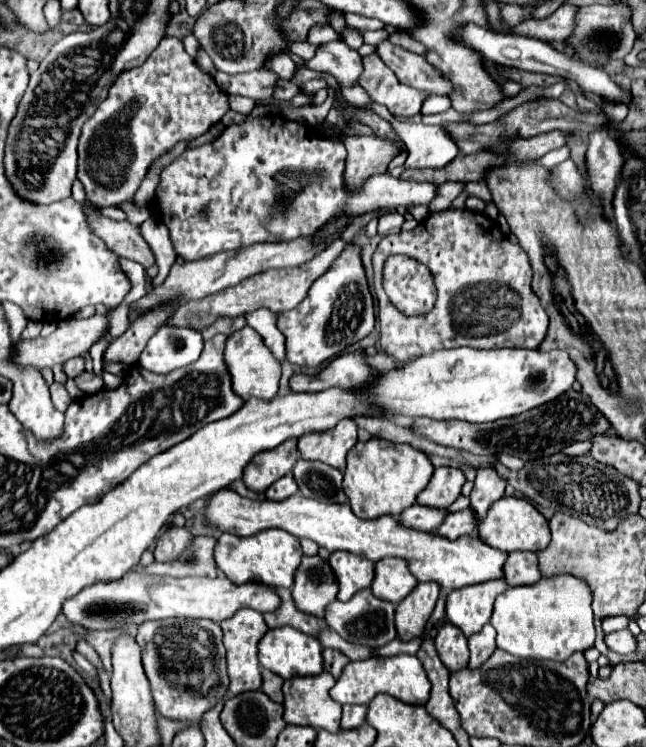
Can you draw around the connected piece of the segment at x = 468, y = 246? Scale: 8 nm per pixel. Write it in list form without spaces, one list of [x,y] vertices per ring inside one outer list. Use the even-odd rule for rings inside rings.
[[[446,209],[432,213],[428,219],[416,225],[414,231],[400,231],[396,235],[386,235],[378,243],[374,255],[374,291],[378,299],[378,319],[380,319],[380,345],[382,349],[398,359],[400,363],[414,361],[420,355],[428,355],[450,347],[474,347],[474,349],[498,349],[498,347],[524,347],[538,349],[548,333],[548,315],[540,305],[538,295],[532,291],[532,269],[522,247],[510,243],[500,231],[500,225],[488,219],[484,213],[474,213],[468,209]],[[402,253],[420,263],[424,263],[434,277],[438,299],[434,309],[422,317],[402,315],[386,297],[382,289],[382,267],[388,255]]]

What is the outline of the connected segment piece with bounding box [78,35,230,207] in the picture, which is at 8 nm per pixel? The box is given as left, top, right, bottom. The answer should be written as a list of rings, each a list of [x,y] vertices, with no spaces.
[[[162,37],[152,55],[136,69],[122,73],[108,91],[108,97],[98,105],[96,113],[84,123],[78,143],[78,179],[84,185],[86,199],[96,207],[112,207],[132,201],[148,167],[154,159],[168,153],[176,143],[196,139],[206,133],[230,109],[228,93],[222,91],[214,77],[202,71],[196,61],[184,51],[182,39]]]

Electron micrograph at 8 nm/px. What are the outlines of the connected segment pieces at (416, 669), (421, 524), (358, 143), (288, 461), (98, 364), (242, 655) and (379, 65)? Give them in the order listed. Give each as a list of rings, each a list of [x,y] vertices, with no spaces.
[[[394,655],[394,657],[370,657],[366,661],[350,661],[340,679],[336,681],[336,685],[332,687],[332,699],[338,701],[340,705],[368,705],[378,693],[388,693],[404,703],[410,703],[410,705],[424,705],[428,701],[428,695],[430,695],[430,681],[426,679],[426,671],[422,667],[422,661],[414,655]]]
[[[414,503],[412,507],[408,507],[406,511],[400,513],[400,519],[402,519],[402,523],[406,523],[408,527],[414,527],[418,531],[434,531],[436,527],[442,525],[446,515],[448,515],[446,509],[424,507],[424,505]]]
[[[344,135],[342,141],[346,143],[348,157],[346,157],[346,183],[350,189],[358,189],[362,185],[362,179],[368,179],[368,175],[378,175],[388,171],[388,163],[400,153],[400,147],[392,139],[382,139],[378,135]]]
[[[286,439],[282,447],[274,447],[274,451],[260,451],[250,459],[244,467],[242,481],[248,489],[256,493],[264,493],[274,481],[284,477],[298,459],[298,439]]]
[[[102,338],[95,344],[93,344],[93,346],[89,350],[89,355],[92,356],[91,359],[93,361],[93,372],[96,373],[96,375],[98,375],[99,377],[102,377],[102,359],[108,345],[109,342],[105,338]]]
[[[240,609],[234,617],[226,619],[220,623],[222,627],[222,643],[226,647],[226,661],[228,661],[228,677],[230,677],[230,695],[238,695],[242,691],[254,691],[260,689],[262,685],[262,675],[260,675],[260,665],[258,665],[258,655],[256,655],[256,645],[262,639],[262,635],[268,631],[268,625],[262,617],[262,613],[254,609]]]
[[[378,55],[364,57],[364,73],[358,83],[366,89],[374,103],[386,105],[396,117],[418,115],[426,99],[426,93],[400,83],[394,71]]]

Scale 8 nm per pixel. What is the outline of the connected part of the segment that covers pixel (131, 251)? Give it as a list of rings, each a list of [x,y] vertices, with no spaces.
[[[88,201],[82,203],[82,211],[86,215],[86,223],[94,235],[98,235],[108,249],[112,249],[118,257],[126,257],[142,263],[144,267],[154,265],[154,255],[146,241],[140,235],[140,229],[130,225],[128,221],[114,221],[104,217],[98,209],[90,207]]]

